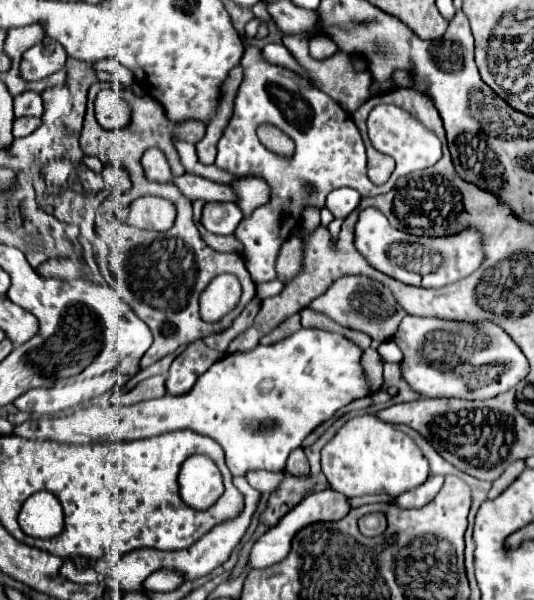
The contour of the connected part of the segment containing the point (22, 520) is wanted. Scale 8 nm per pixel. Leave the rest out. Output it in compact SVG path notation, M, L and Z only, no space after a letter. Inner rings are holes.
M50 492L30 496L30 500L26 500L22 507L24 508L19 513L19 525L30 536L52 538L62 530L62 508ZM34 512L38 514L34 516Z

